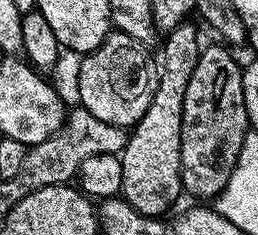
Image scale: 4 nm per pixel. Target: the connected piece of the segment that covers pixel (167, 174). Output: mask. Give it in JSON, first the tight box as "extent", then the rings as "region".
{"extent":[119,22,201,217],"region":[[[184,22],[178,24],[176,28],[172,28],[170,32],[162,37],[163,39],[163,60],[161,56],[161,67],[159,70],[159,85],[153,94],[153,102],[149,104],[148,110],[142,115],[132,130],[130,131],[126,146],[121,151],[119,157],[122,162],[122,190],[121,194],[125,200],[130,202],[138,213],[145,214],[146,216],[162,217],[165,215],[167,208],[171,207],[173,202],[182,195],[182,180],[180,178],[180,138],[181,138],[181,122],[183,121],[183,103],[185,102],[185,90],[189,86],[189,78],[193,78],[193,70],[199,61],[199,54],[201,51],[201,43],[199,44],[199,32],[191,25],[191,22]]]}

